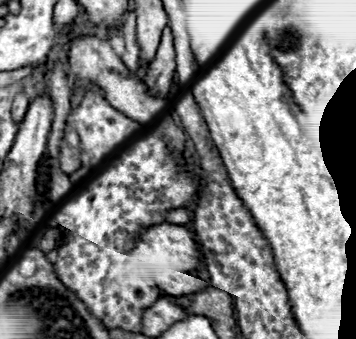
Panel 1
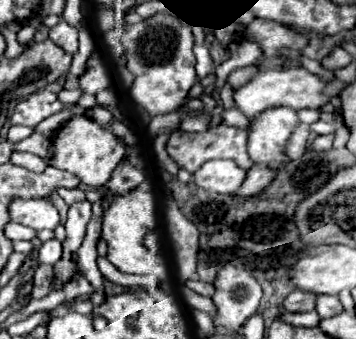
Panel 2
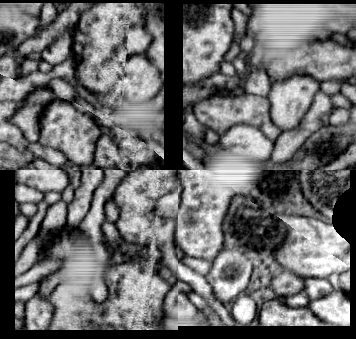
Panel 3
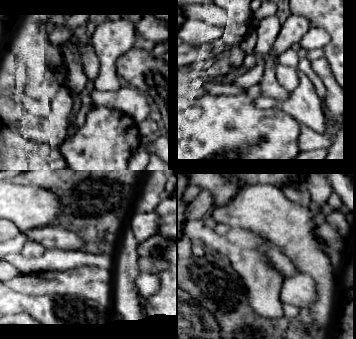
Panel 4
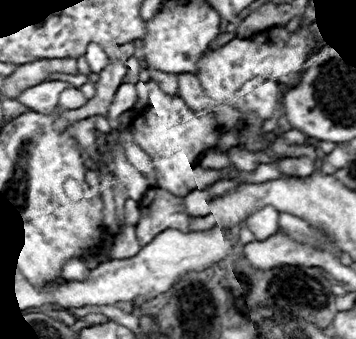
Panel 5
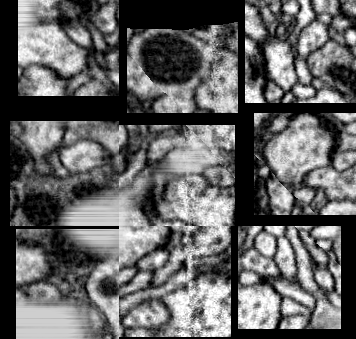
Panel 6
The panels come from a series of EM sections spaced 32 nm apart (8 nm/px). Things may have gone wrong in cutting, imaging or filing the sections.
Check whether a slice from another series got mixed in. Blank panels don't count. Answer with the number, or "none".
1

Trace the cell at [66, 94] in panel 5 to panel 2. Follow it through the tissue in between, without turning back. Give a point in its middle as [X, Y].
[65, 269]

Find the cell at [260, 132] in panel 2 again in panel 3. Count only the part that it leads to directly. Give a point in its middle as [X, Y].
[290, 100]

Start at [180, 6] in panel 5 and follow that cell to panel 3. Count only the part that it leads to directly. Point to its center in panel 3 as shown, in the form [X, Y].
[62, 128]

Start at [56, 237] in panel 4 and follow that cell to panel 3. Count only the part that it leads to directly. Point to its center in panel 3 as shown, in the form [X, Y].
[286, 284]

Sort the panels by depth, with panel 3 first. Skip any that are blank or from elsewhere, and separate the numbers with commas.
3, 2, 6, 4, 5

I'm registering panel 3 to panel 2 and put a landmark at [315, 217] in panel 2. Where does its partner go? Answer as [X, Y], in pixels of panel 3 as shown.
[320, 174]

